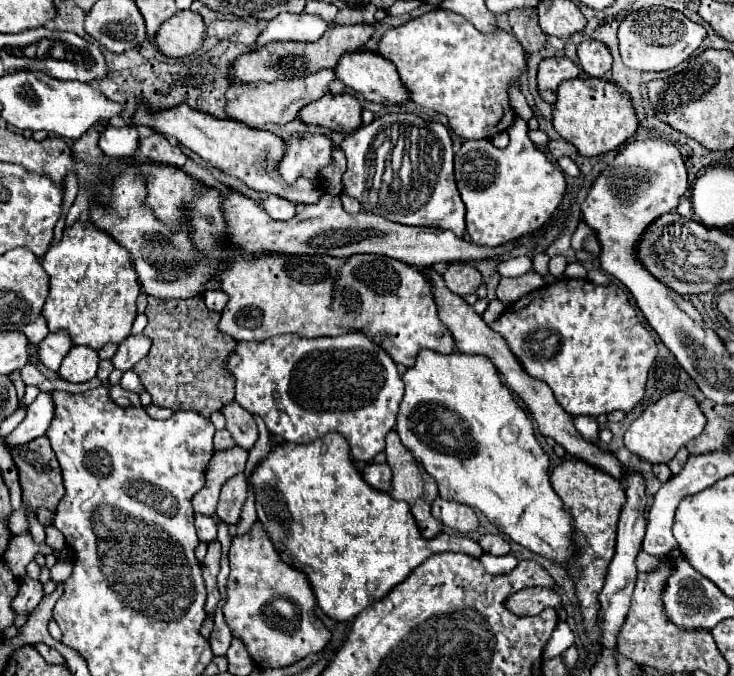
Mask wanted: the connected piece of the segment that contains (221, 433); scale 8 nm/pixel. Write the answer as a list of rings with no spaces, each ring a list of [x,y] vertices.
[[[218,430],[218,432],[214,434],[214,448],[216,448],[216,450],[222,450],[222,448],[230,448],[230,446],[234,446],[232,436],[230,436],[226,430]]]

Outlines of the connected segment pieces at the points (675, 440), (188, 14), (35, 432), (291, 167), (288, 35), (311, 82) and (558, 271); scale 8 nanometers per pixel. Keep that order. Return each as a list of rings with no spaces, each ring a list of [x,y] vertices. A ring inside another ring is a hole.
[[[670,392],[662,396],[658,402],[650,404],[642,412],[642,416],[630,424],[630,428],[624,434],[624,446],[638,458],[648,460],[650,464],[668,464],[684,444],[700,436],[704,424],[706,416],[698,408],[694,396],[690,396],[688,392]]]
[[[178,10],[164,26],[160,26],[160,32],[156,32],[154,46],[164,56],[184,58],[202,46],[204,30],[206,26],[198,12]]]
[[[50,392],[38,394],[38,398],[30,404],[22,424],[4,438],[6,448],[16,448],[44,436],[48,430],[48,424],[52,422],[52,414],[54,414],[54,402]]]
[[[306,134],[302,138],[288,138],[286,144],[286,154],[280,162],[282,178],[294,182],[298,176],[306,176],[320,182],[318,170],[332,162],[332,140],[322,134]]]
[[[284,12],[284,14],[278,14],[278,18],[268,22],[266,30],[260,34],[256,44],[268,44],[276,40],[316,42],[326,30],[328,30],[328,22],[316,14]]]
[[[320,70],[304,78],[276,80],[276,82],[250,82],[250,84],[232,84],[226,90],[226,114],[232,120],[244,122],[256,130],[262,130],[266,124],[286,124],[296,118],[302,106],[328,94],[328,84],[334,80],[332,70]]]
[[[554,256],[554,258],[550,258],[550,264],[548,264],[550,274],[552,274],[552,276],[556,276],[556,278],[564,276],[566,266],[568,266],[568,260],[566,260],[564,256]]]

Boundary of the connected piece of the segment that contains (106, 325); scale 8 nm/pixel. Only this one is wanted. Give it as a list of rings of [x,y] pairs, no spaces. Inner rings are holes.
[[[78,220],[72,228],[66,228],[62,240],[44,254],[42,266],[50,282],[50,292],[42,310],[42,316],[46,318],[50,332],[66,330],[74,344],[84,344],[94,350],[100,350],[108,342],[120,344],[130,336],[130,330],[136,318],[136,298],[140,294],[140,284],[132,268],[130,254],[124,246],[112,240],[106,232],[96,230],[92,222]]]

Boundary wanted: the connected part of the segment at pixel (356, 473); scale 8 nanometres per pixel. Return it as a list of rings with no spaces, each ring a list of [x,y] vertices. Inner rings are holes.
[[[332,432],[332,434],[326,434],[324,438],[318,438],[316,442],[312,444],[294,444],[294,442],[282,442],[282,444],[276,444],[270,448],[268,456],[264,460],[260,460],[250,476],[250,482],[254,486],[254,496],[256,496],[256,514],[258,514],[258,522],[264,526],[264,532],[268,534],[268,538],[272,538],[272,544],[276,546],[276,552],[280,554],[280,560],[302,570],[314,590],[314,596],[318,600],[318,606],[322,608],[322,612],[336,620],[336,622],[352,622],[366,606],[372,606],[374,602],[382,600],[396,584],[400,584],[420,562],[424,562],[426,558],[430,558],[432,554],[438,554],[438,552],[464,552],[464,554],[470,554],[472,558],[480,558],[482,556],[482,550],[480,550],[480,544],[474,542],[472,538],[464,536],[464,534],[446,534],[446,532],[440,532],[434,536],[434,540],[428,540],[420,534],[420,528],[416,526],[416,520],[412,518],[412,512],[408,510],[408,504],[406,502],[400,502],[400,500],[394,500],[390,498],[390,494],[386,492],[380,492],[380,490],[372,490],[364,478],[360,478],[360,470],[354,466],[350,454],[348,454],[348,442],[344,442],[344,438],[340,438],[340,434]]]

